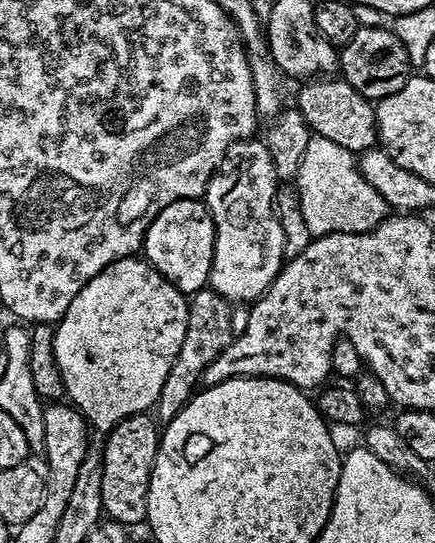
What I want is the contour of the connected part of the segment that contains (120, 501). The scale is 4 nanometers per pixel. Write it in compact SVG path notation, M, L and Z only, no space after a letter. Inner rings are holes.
M135 413L122 419L103 438L102 448L102 507L115 524L131 527L148 515L148 488L156 452L160 446L161 430L148 413Z

